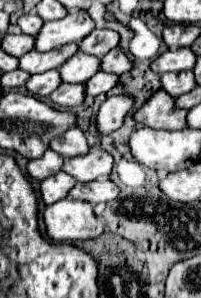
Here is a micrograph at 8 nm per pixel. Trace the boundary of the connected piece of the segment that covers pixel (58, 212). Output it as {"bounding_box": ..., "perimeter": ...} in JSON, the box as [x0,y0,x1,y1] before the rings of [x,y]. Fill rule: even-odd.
{"bounding_box":[43,199,105,243],"perimeter":[[[61,199],[49,205],[43,213],[47,235],[57,243],[73,243],[95,239],[103,233],[105,225],[97,221],[93,205],[73,199]]]}

